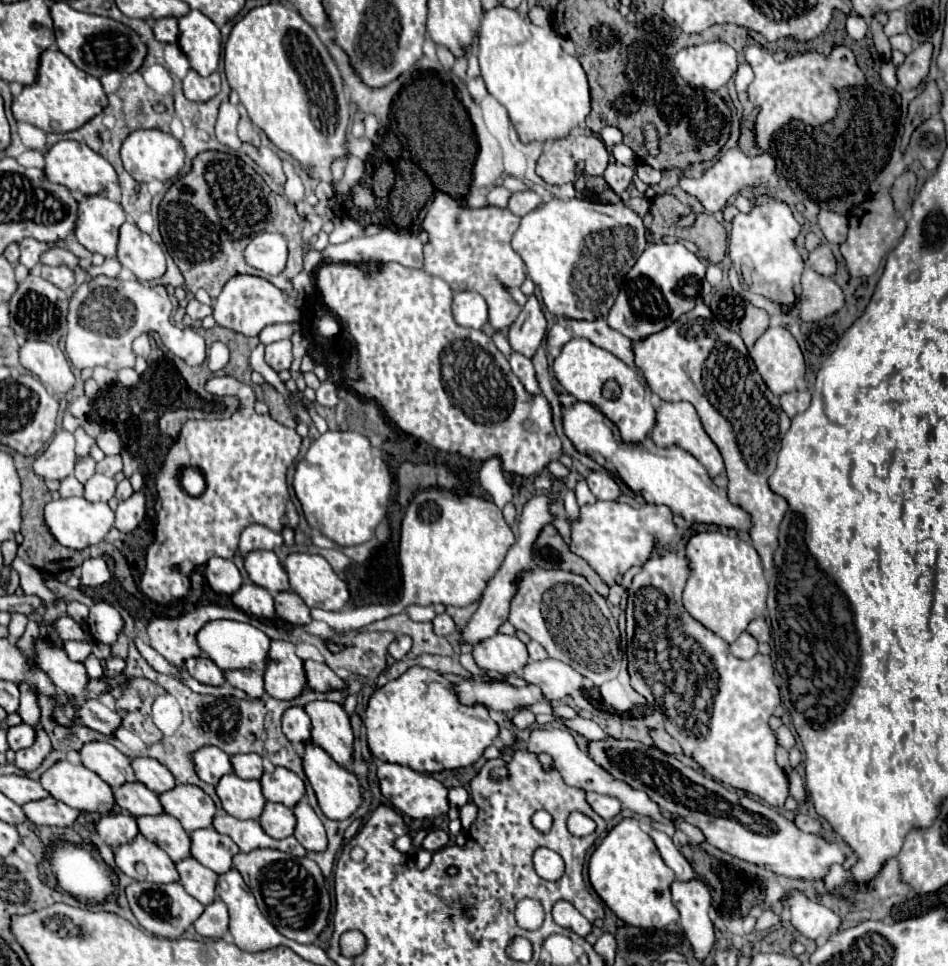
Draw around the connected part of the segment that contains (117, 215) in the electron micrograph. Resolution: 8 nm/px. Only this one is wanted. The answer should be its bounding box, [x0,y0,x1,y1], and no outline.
[76,194,126,256]

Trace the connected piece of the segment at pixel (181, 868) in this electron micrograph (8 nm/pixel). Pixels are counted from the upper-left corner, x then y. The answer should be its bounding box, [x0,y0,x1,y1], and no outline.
[176,856,218,906]

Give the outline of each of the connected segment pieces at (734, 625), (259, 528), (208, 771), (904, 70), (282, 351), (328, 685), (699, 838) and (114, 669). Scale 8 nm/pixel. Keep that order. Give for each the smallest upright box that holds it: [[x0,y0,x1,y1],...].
[[684,532,768,644],[238,522,282,556],[192,746,232,786],[898,42,932,90],[266,340,292,368],[304,660,344,692],[676,822,704,844],[104,658,126,678]]

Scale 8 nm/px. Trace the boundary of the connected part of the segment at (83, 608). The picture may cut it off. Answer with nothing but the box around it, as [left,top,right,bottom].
[68,602,88,622]

